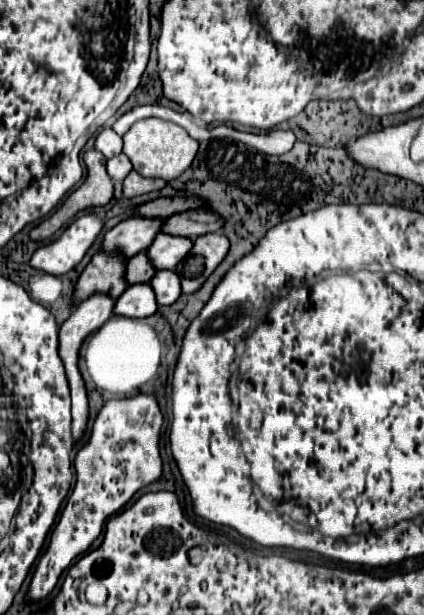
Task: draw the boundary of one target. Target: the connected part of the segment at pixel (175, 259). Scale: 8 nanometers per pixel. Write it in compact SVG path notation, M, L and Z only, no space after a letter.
M158 234L154 244L148 248L148 256L152 258L154 268L174 270L178 266L178 262L186 258L186 254L192 250L192 246L194 246L194 242L190 238Z

